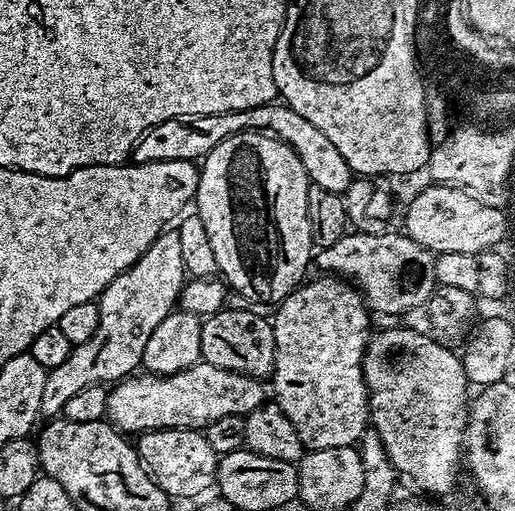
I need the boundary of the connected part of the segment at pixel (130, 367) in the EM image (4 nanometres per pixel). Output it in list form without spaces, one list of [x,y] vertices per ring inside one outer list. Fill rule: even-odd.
[[[175,230],[161,232],[153,244],[122,274],[118,274],[98,297],[100,321],[90,342],[73,347],[70,358],[62,366],[48,369],[46,386],[42,389],[40,415],[56,418],[63,413],[66,402],[91,384],[111,386],[135,373],[142,365],[142,350],[158,322],[166,318],[178,304],[180,290],[186,283],[182,266],[182,249]]]

